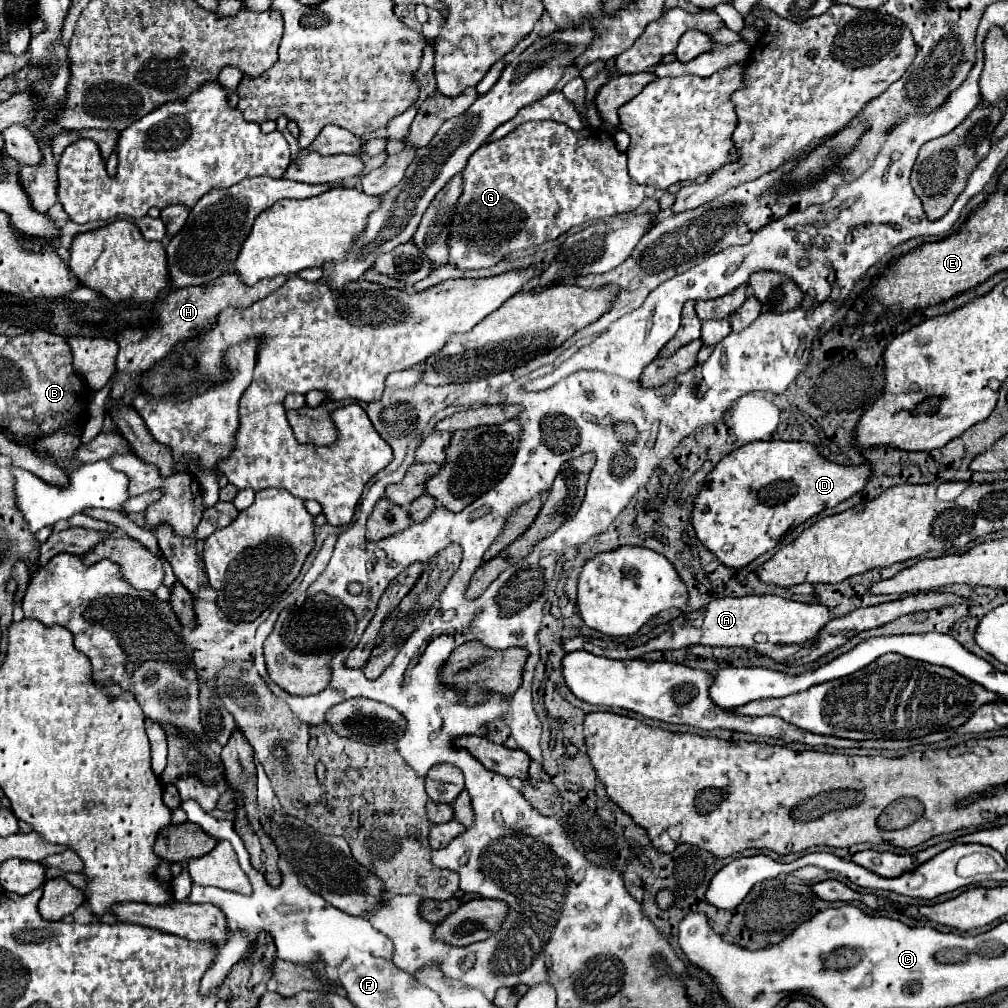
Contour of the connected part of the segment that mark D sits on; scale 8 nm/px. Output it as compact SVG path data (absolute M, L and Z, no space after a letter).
M750 442L724 456L706 476L690 522L696 538L728 568L744 568L760 554L772 550L792 526L848 500L868 480L868 464L844 468L820 460L808 442Z

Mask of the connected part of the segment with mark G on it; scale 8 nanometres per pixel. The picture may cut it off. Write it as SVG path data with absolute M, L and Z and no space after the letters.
M544 120L544 122L524 122L522 126L518 126L516 130L512 130L508 136L496 140L496 142L488 142L488 144L482 144L468 160L464 172L462 172L462 180L464 180L464 190L456 202L456 208L454 208L454 216L450 220L450 234L448 234L448 264L460 268L460 270L476 270L476 268L492 268L496 266L500 260L504 260L510 252L514 250L526 250L530 246L538 246L538 244L544 244L544 242L550 242L550 240L556 240L560 234L568 232L572 226L578 226L578 224L584 224L588 220L608 220L612 218L614 214L622 214L622 212L630 212L634 210L636 206L640 206L640 202L646 198L644 190L646 186L642 184L636 184L630 176L628 176L628 168L626 168L626 154L620 152L614 144L614 138L612 134L606 136L606 130L602 128L584 128L580 132L564 126L564 124L558 124L558 122L550 122L550 120Z

